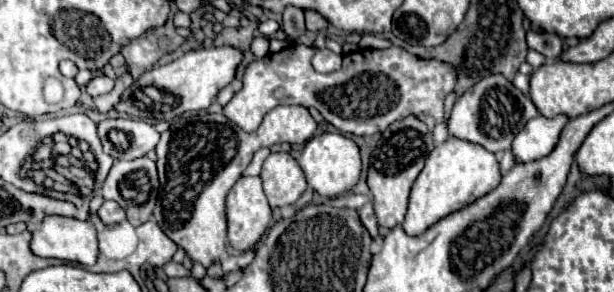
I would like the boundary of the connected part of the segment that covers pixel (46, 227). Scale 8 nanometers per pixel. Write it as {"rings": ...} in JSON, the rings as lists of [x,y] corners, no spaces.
{"rings":[[[50,215],[32,233],[32,253],[80,265],[94,265],[98,259],[96,229],[88,221]]]}

